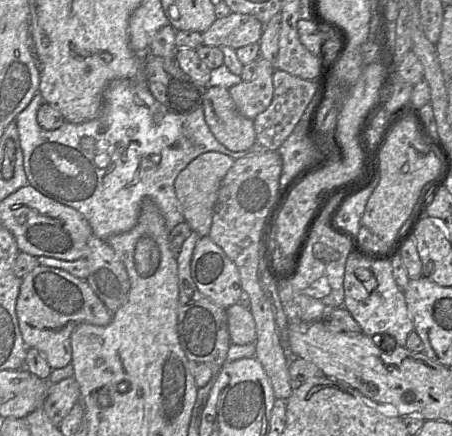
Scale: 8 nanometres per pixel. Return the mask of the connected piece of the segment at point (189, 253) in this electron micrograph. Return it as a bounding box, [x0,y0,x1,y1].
[177,231,231,388]

